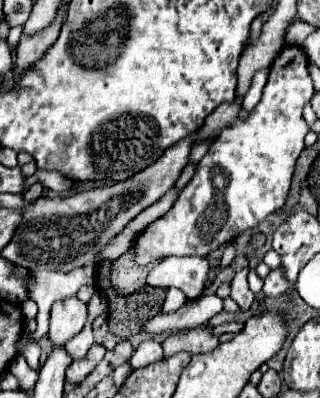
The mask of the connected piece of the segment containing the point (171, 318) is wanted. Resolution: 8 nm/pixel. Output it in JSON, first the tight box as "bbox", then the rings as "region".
{"bbox":[142,294,222,334],"region":[[[206,294],[198,298],[192,306],[180,308],[170,314],[158,314],[144,322],[142,332],[146,334],[162,334],[166,330],[180,330],[180,328],[196,328],[206,324],[214,314],[222,312],[222,300],[214,294]]]}

